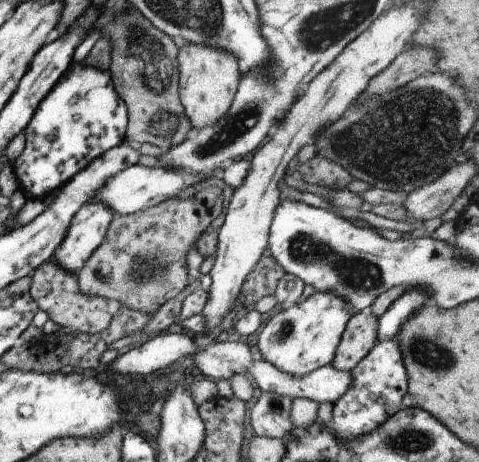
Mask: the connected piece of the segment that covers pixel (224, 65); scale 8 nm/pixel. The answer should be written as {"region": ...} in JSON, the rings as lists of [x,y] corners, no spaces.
{"region":[[[185,43],[178,51],[178,65],[179,97],[193,130],[214,125],[220,117],[228,113],[238,91],[241,77],[238,59],[228,51],[220,51],[208,45]]]}

